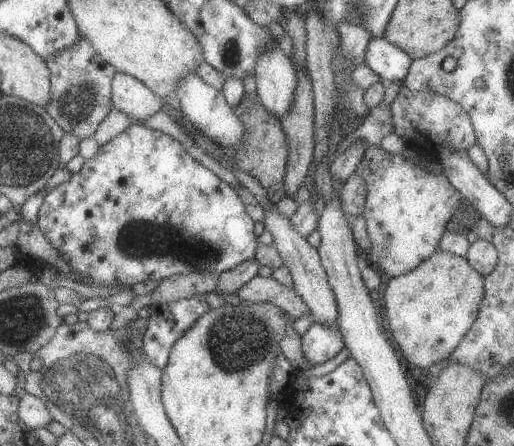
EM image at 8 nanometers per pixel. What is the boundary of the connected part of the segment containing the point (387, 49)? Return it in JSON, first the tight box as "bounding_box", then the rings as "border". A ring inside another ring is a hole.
{"bounding_box":[360,35,413,84],"border":[[[382,35],[370,39],[367,51],[360,57],[360,61],[366,62],[388,84],[393,81],[402,82],[413,59]]]}

